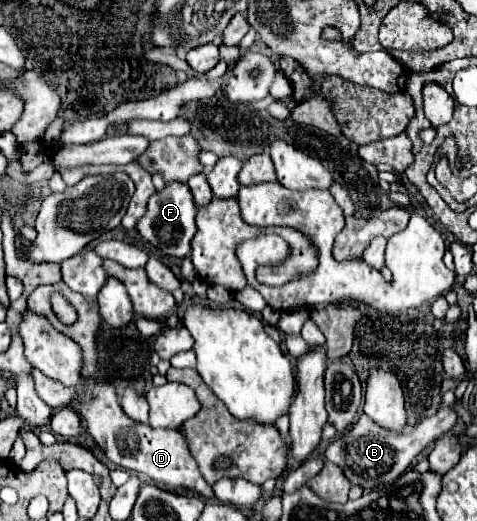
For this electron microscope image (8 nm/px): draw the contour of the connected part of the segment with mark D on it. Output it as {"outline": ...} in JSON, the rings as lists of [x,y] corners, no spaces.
{"outline":[[[58,283],[58,285],[42,285],[36,287],[30,295],[28,295],[28,311],[50,319],[56,319],[50,307],[50,293],[52,291],[62,291],[70,303],[76,307],[78,311],[78,321],[74,325],[70,325],[68,329],[64,329],[64,325],[58,321],[58,331],[68,333],[68,337],[72,341],[76,341],[82,347],[82,369],[80,369],[80,377],[82,377],[82,391],[78,391],[76,387],[66,387],[60,381],[54,381],[50,377],[46,377],[44,373],[40,373],[38,369],[32,369],[32,379],[36,385],[36,393],[38,397],[52,409],[56,407],[72,407],[74,411],[78,411],[82,415],[82,419],[88,425],[90,435],[96,439],[96,445],[104,451],[104,455],[108,457],[110,463],[128,469],[128,471],[136,471],[136,473],[144,473],[150,479],[154,479],[158,485],[164,485],[170,491],[196,491],[198,495],[206,497],[206,499],[214,499],[212,487],[204,481],[204,477],[200,475],[198,463],[194,461],[194,457],[190,455],[188,449],[188,441],[184,439],[182,433],[178,431],[168,431],[168,429],[152,429],[146,423],[138,423],[132,421],[120,407],[118,397],[116,397],[116,387],[108,385],[100,379],[100,367],[98,367],[98,347],[96,347],[96,337],[100,329],[101,317],[99,315],[97,303],[92,303],[82,299],[78,293],[74,293],[72,289],[68,289],[68,285]]]}

